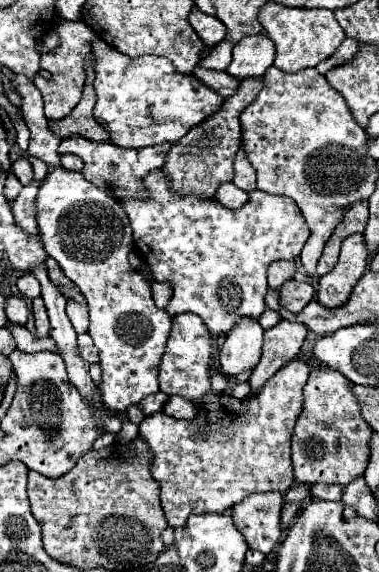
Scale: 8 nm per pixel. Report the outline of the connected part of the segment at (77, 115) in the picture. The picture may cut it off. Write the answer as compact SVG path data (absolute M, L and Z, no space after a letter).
M87 61L85 66L87 74L86 83L83 89L83 98L79 100L79 104L73 108L73 112L61 120L47 120L49 130L57 136L57 138L67 138L67 136L83 136L87 140L95 140L95 142L107 142L109 134L107 130L97 124L97 120L93 118L93 108L96 102L96 94L93 86L95 79L94 64Z

